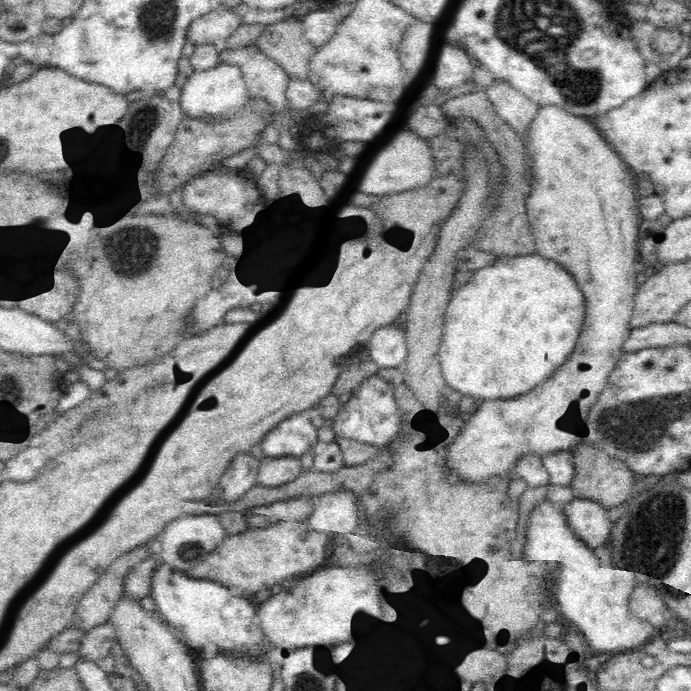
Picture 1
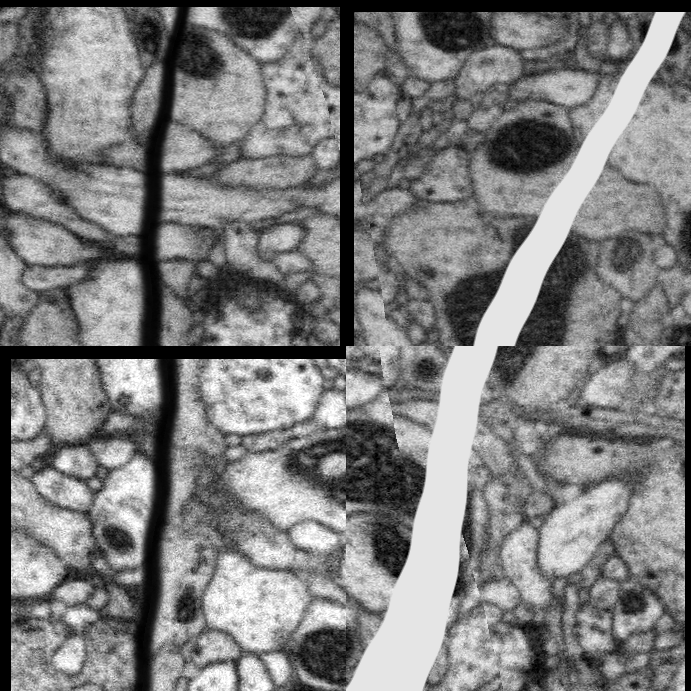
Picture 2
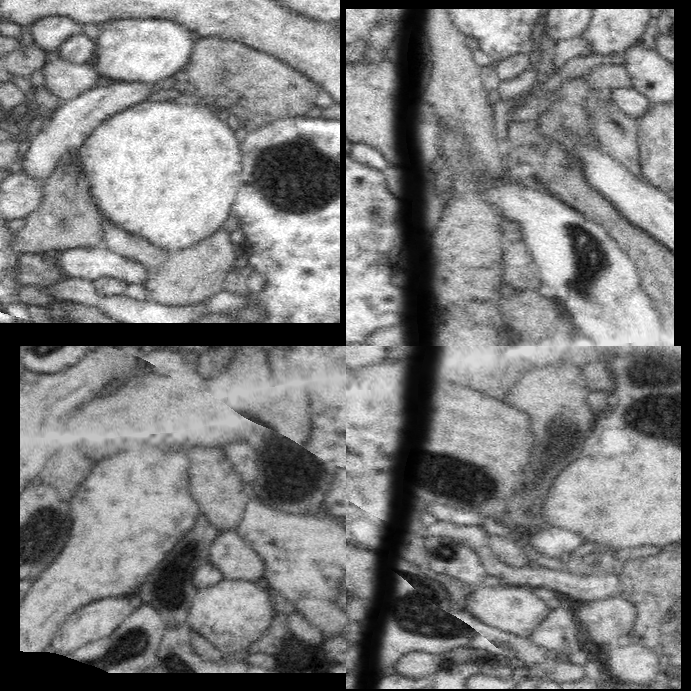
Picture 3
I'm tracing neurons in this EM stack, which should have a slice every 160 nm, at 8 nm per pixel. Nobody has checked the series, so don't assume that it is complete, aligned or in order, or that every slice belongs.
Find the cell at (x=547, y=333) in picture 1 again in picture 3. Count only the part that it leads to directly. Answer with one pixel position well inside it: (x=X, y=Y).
(x=165, y=171)

